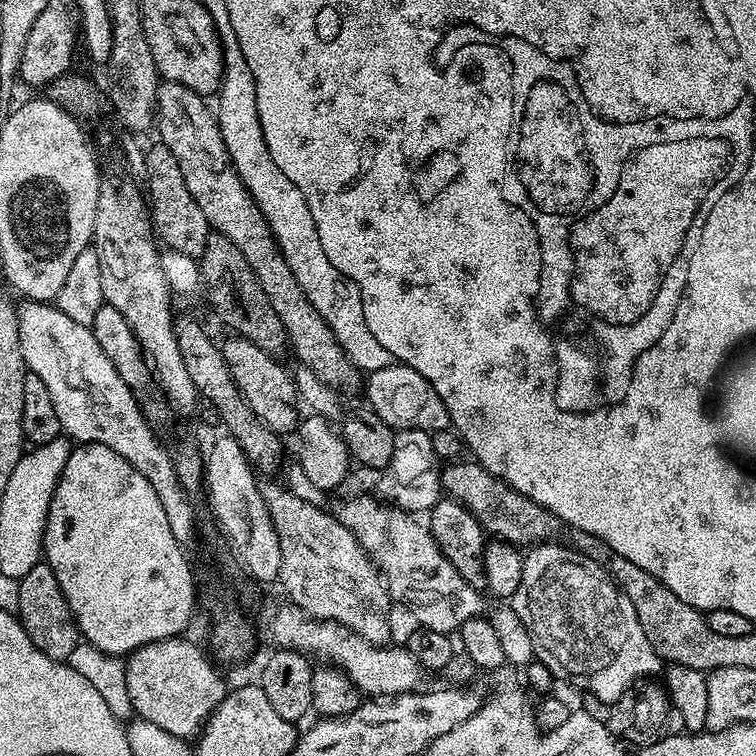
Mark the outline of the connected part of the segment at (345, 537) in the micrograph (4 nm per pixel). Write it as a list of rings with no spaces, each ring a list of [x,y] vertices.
[[[276,482],[261,483],[260,493],[264,496],[278,534],[282,552],[279,583],[284,584],[287,599],[318,620],[335,620],[337,624],[348,628],[353,635],[361,636],[366,642],[387,645],[388,635],[392,632],[391,626],[388,625],[390,597],[376,564],[357,542],[354,534],[340,523],[333,513],[331,516],[323,507],[316,507],[310,501],[296,497],[283,483],[272,483]]]

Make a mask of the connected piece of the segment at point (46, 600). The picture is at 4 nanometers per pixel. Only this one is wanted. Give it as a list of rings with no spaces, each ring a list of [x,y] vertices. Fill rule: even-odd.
[[[46,562],[38,563],[26,575],[19,577],[19,582],[16,612],[30,642],[34,642],[34,646],[42,650],[46,658],[67,662],[70,654],[74,654],[74,650],[81,644],[82,637],[54,570]]]

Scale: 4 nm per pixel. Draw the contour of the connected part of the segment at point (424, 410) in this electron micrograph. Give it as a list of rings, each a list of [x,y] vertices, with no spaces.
[[[398,362],[384,369],[371,371],[367,377],[367,407],[378,414],[378,418],[386,422],[393,431],[416,429],[432,434],[447,431],[451,427],[444,401],[438,396],[434,386],[412,367]]]

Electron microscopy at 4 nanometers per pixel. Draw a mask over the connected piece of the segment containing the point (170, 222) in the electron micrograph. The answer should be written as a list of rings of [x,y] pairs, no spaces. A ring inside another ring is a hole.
[[[162,143],[153,144],[152,149],[148,148],[145,151],[146,178],[144,180],[146,192],[147,188],[149,192],[147,195],[150,197],[152,227],[164,231],[165,244],[163,245],[167,249],[198,258],[204,253],[206,238],[210,231],[206,214],[202,214],[198,202],[194,202],[194,194],[190,194],[190,189],[186,187],[186,178],[182,178],[182,170],[178,166],[178,161],[174,159],[174,154],[170,154],[170,150]]]

